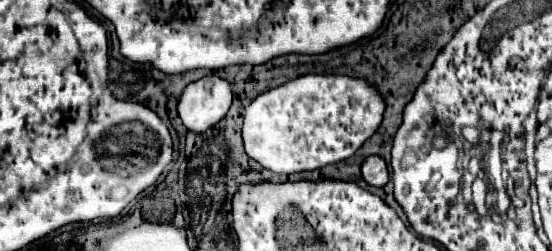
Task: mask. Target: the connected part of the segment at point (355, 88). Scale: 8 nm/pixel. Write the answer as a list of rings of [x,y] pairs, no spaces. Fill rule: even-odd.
[[[334,75],[300,77],[258,95],[250,103],[242,127],[244,147],[254,161],[274,173],[316,171],[354,155],[382,123],[384,107],[380,93],[362,79]]]

